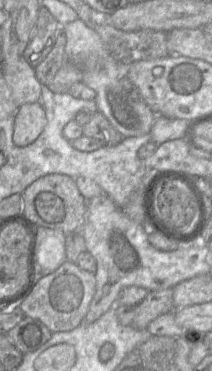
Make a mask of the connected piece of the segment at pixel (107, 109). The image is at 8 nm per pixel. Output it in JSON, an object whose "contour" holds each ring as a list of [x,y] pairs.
{"contour":[[[81,19],[65,24],[62,30],[66,35],[66,61],[82,71],[82,82],[95,91],[98,111],[109,120],[123,138],[149,134],[157,115],[141,97],[140,100],[132,100],[122,86],[126,66],[112,56],[100,36]]]}

